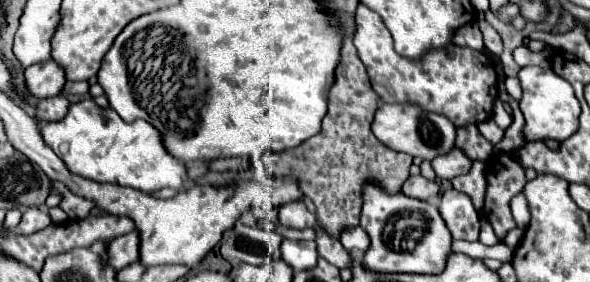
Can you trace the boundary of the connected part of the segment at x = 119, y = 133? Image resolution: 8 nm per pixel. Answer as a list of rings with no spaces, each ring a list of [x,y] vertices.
[[[92,99],[70,103],[68,115],[56,123],[38,123],[48,147],[64,161],[72,175],[92,179],[96,183],[116,183],[142,193],[154,193],[164,187],[182,189],[186,183],[184,165],[170,157],[160,143],[160,133],[140,121],[122,121],[112,107],[98,107]]]

